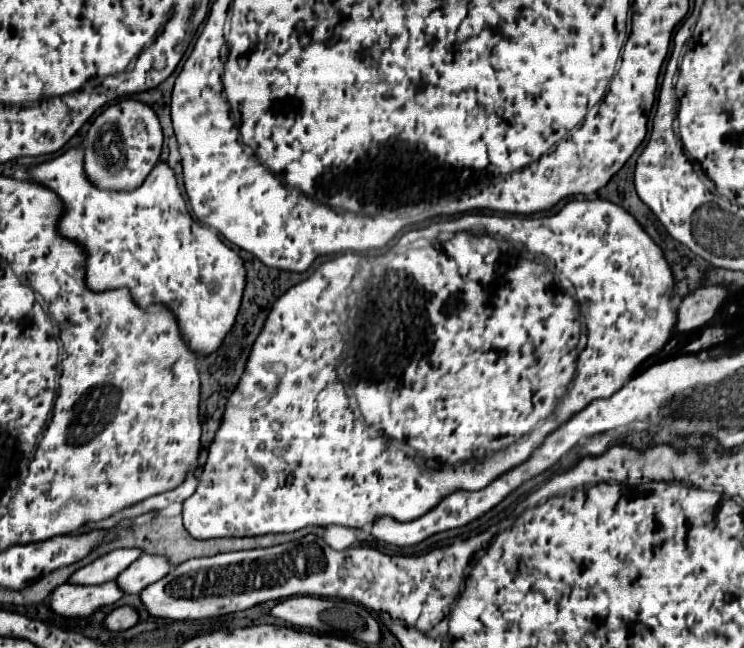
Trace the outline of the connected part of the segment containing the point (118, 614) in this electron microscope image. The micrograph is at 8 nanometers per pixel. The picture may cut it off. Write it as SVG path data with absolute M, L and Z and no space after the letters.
M116 607L112 613L106 615L104 619L104 627L108 631L122 631L122 629L130 629L138 623L138 613L132 607Z

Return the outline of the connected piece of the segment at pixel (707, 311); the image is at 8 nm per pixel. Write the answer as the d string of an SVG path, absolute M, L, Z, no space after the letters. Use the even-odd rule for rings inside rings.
M700 287L694 293L686 295L678 305L678 321L674 331L676 333L690 333L694 329L704 327L724 305L728 297L726 287Z

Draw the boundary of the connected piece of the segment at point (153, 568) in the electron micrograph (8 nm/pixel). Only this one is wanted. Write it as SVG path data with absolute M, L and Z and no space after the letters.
M144 555L136 559L128 569L122 571L120 577L116 577L116 585L120 585L120 591L124 595L140 593L150 583L156 583L170 571L170 565L164 557L158 555Z

